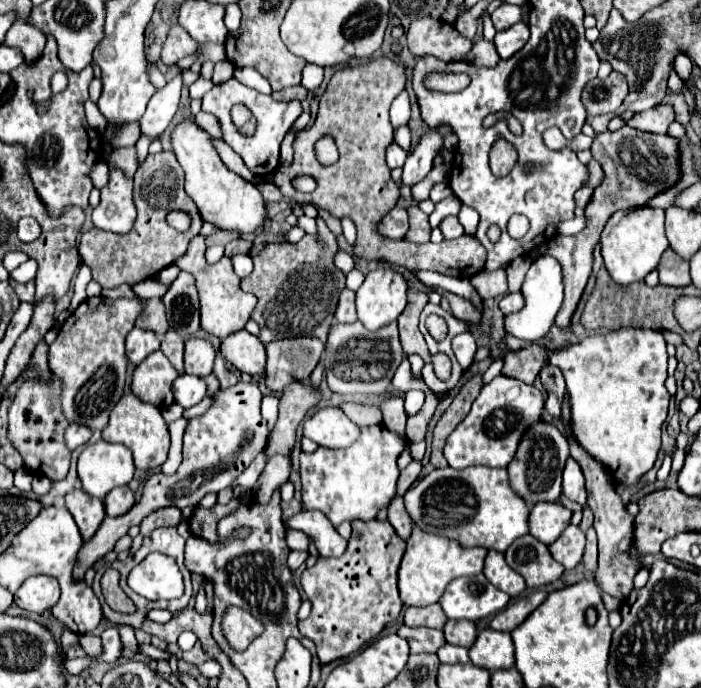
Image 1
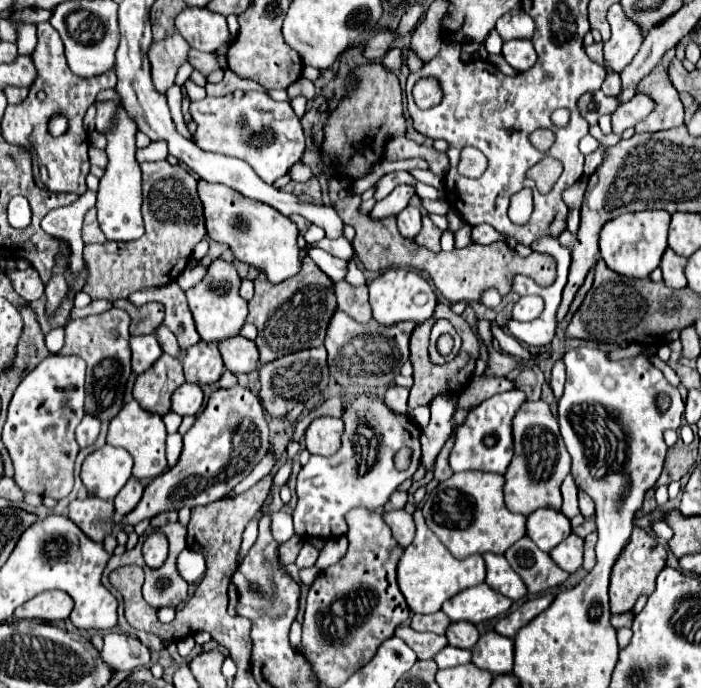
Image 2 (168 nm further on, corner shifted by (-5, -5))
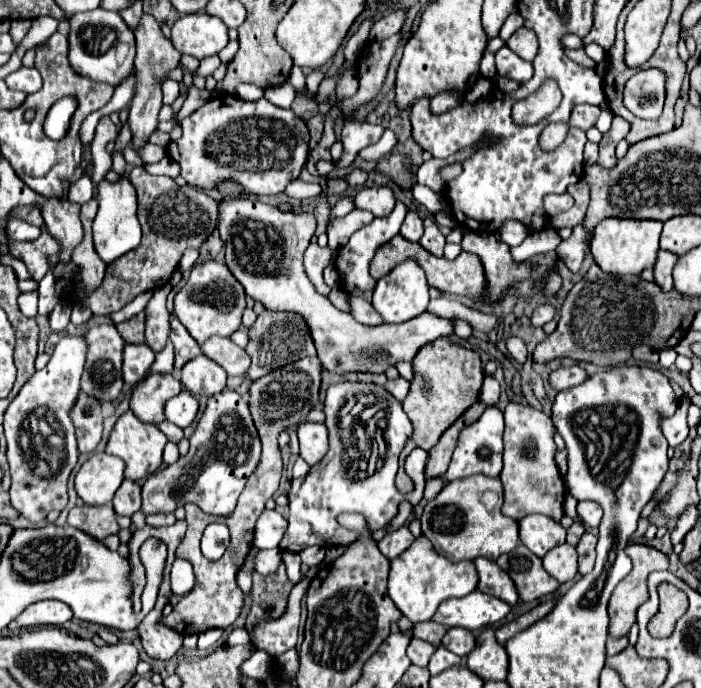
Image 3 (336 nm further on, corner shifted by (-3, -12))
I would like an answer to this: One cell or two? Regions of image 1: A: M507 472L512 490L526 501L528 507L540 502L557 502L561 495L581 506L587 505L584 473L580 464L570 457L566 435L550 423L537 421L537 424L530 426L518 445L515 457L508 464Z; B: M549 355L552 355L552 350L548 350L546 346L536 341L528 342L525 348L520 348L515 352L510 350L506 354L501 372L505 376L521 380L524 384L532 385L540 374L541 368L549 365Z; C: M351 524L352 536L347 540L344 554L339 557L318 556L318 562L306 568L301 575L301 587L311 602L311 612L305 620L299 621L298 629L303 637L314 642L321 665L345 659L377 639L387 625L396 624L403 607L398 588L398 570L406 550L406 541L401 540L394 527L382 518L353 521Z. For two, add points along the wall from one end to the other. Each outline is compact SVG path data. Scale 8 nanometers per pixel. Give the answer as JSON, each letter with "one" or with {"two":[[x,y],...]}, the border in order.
{"A":{"two":[[569,456],[565,460],[562,470],[562,494]]},"B":"one","C":"one"}

